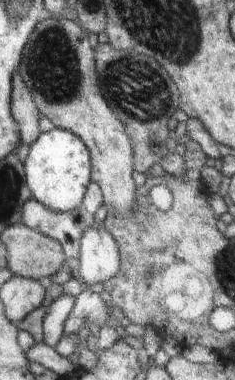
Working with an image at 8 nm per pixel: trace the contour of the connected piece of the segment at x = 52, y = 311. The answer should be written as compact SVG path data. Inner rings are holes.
M66 292L55 299L48 307L43 317L44 342L54 347L58 340L65 334L65 321L75 304L75 296Z

